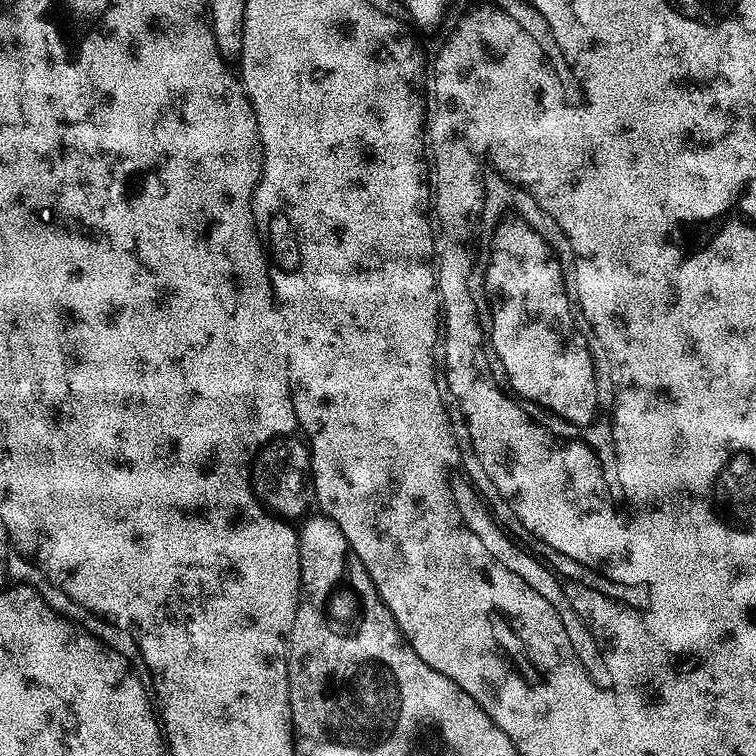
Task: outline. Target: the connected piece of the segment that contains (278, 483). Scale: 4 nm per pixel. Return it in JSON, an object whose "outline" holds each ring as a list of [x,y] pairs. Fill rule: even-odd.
{"outline":[[[281,438],[260,449],[252,465],[252,491],[269,512],[281,518],[303,517],[314,504],[312,454],[303,439],[292,439],[296,438]]]}

